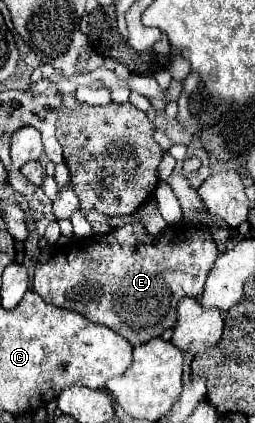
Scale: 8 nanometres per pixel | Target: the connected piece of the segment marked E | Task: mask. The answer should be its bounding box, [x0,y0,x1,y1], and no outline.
[33,222,219,346]

